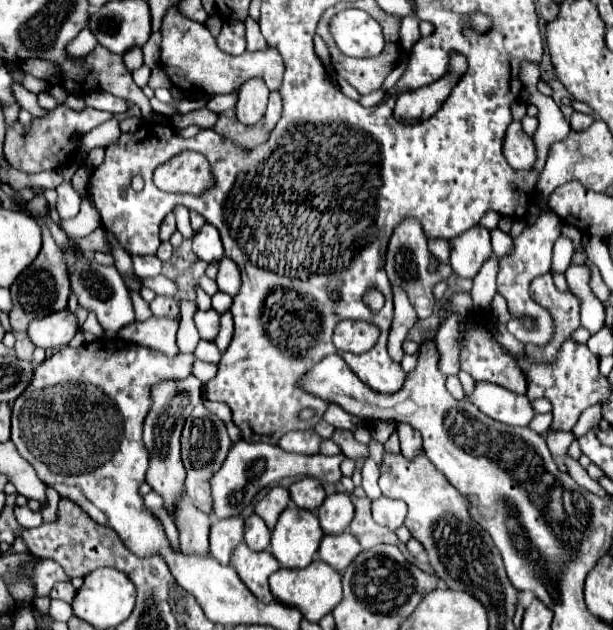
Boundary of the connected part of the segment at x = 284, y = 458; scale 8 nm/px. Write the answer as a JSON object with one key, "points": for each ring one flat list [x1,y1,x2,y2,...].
{"points":[[240,440,230,448,228,458,224,460,222,468,212,478,212,496,214,496,214,516,216,518,230,518,242,514,242,510,250,504,254,494,266,488,272,482,278,482,286,476,312,476,326,482,338,482,342,478,340,462,344,454,336,456,322,456,322,454,288,454,278,446,266,442,246,442]]}

